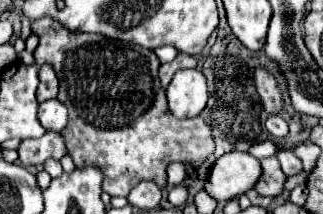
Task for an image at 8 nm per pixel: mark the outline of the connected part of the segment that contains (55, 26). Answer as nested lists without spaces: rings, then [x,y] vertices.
[[[43,18],[31,22],[33,32],[39,36],[39,46],[33,52],[35,62],[47,62],[53,66],[59,78],[59,100],[69,110],[69,124],[63,130],[63,138],[75,166],[97,166],[103,172],[103,192],[109,196],[127,196],[133,186],[143,180],[153,180],[159,188],[167,186],[167,166],[175,160],[187,162],[193,168],[201,168],[213,154],[215,142],[209,126],[201,116],[191,120],[179,120],[171,116],[167,108],[165,90],[161,88],[157,70],[159,58],[153,50],[139,48],[119,40],[109,40],[99,34],[67,32],[57,20]]]

